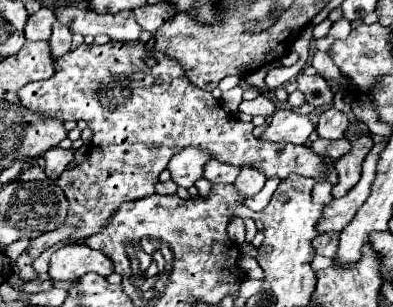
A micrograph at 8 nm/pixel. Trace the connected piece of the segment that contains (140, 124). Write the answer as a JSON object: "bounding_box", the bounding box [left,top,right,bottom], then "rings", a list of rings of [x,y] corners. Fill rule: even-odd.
{"bounding_box":[17,40,337,274],"rings":[[[109,40],[107,44],[83,44],[55,60],[57,72],[53,78],[29,82],[19,88],[17,98],[31,112],[55,120],[85,120],[93,132],[91,146],[95,148],[89,150],[87,160],[81,166],[67,168],[57,178],[57,186],[69,202],[65,222],[75,226],[75,234],[34,260],[38,274],[48,272],[49,260],[55,250],[99,232],[117,206],[155,194],[159,174],[181,148],[193,146],[225,164],[241,168],[251,166],[267,178],[285,180],[289,174],[299,174],[317,182],[327,180],[333,186],[337,184],[337,170],[333,164],[325,166],[323,156],[307,146],[265,144],[257,140],[253,136],[253,122],[241,122],[239,118],[229,116],[211,92],[205,92],[187,80],[185,70],[175,60],[169,60],[169,56],[161,56],[161,52],[155,50],[153,54],[157,66],[149,68],[143,60],[145,44],[141,42],[135,42],[133,46],[119,40]]]}

